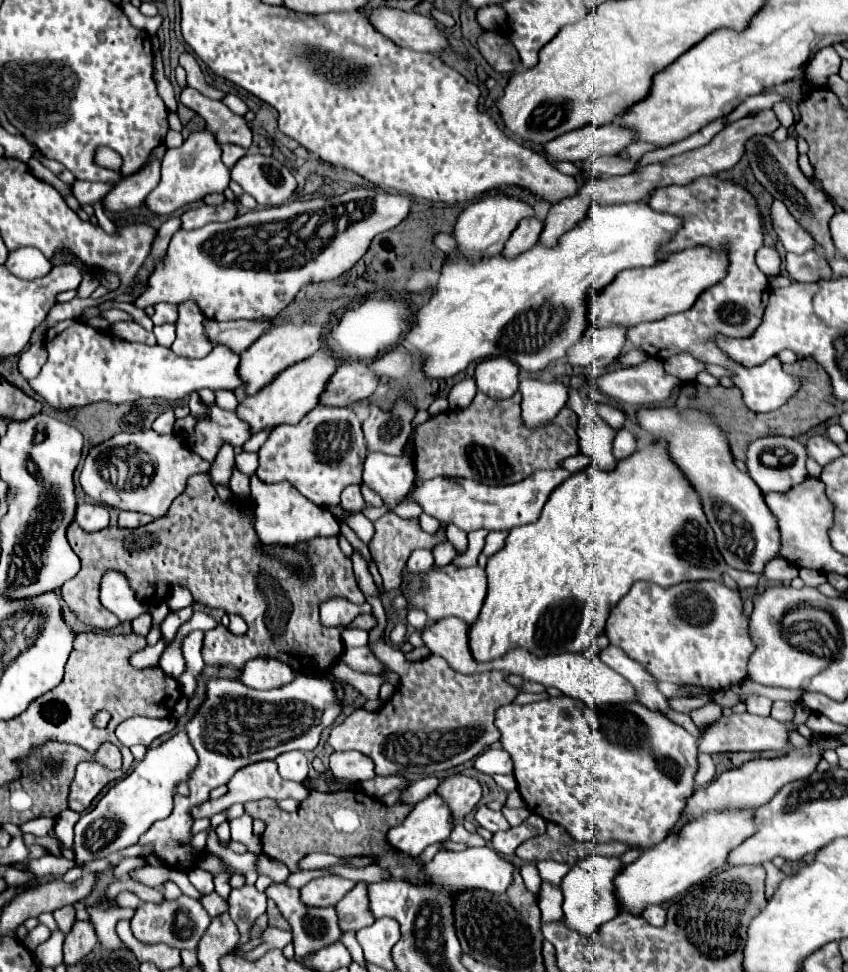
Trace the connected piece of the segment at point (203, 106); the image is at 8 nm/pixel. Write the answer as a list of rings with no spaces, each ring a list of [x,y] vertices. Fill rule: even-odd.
[[[186,88],[180,94],[180,102],[206,120],[206,128],[216,134],[218,144],[240,144],[242,148],[250,148],[252,130],[248,128],[246,120],[232,114],[222,102],[210,100],[192,88]]]

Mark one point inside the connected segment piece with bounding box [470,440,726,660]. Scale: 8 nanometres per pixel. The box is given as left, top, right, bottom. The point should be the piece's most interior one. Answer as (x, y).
(550, 589)

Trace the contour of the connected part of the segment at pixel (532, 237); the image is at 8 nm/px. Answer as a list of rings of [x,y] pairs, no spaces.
[[[534,216],[534,218],[520,220],[518,228],[512,232],[510,240],[506,242],[502,254],[508,256],[508,258],[514,258],[516,254],[526,252],[528,248],[532,248],[538,242],[538,238],[544,230],[542,224],[544,224],[544,216]]]

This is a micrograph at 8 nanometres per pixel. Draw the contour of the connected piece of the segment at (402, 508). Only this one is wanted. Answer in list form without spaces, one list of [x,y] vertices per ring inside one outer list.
[[[406,502],[406,504],[398,504],[398,506],[394,506],[394,508],[390,508],[390,512],[394,512],[396,516],[400,516],[400,518],[416,518],[416,516],[420,516],[422,514],[422,510],[420,510],[420,506],[418,504],[412,504],[412,502]]]

